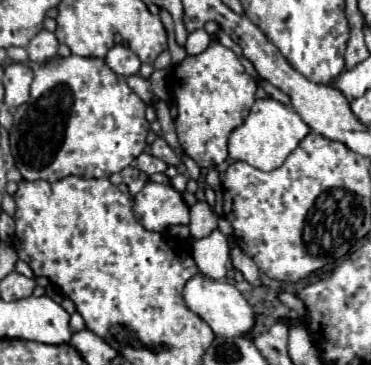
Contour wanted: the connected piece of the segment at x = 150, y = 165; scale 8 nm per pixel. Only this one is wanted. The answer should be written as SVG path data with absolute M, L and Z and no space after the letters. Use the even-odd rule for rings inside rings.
M142 152L142 154L136 158L136 168L138 168L140 172L146 172L146 174L150 176L150 174L156 174L156 172L164 172L164 170L168 168L168 164L166 164L164 160L160 160L160 158L154 158L154 156L148 154L148 152Z

